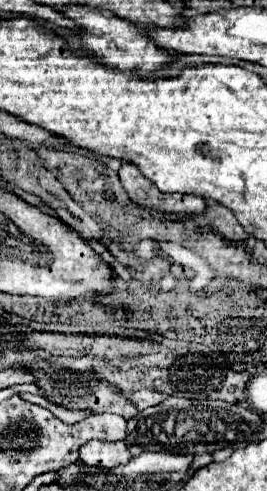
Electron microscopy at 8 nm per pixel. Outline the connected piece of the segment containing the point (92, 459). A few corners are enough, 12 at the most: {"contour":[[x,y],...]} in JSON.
{"contour":[[87,442],[87,466],[115,468],[131,460],[125,442]]}

